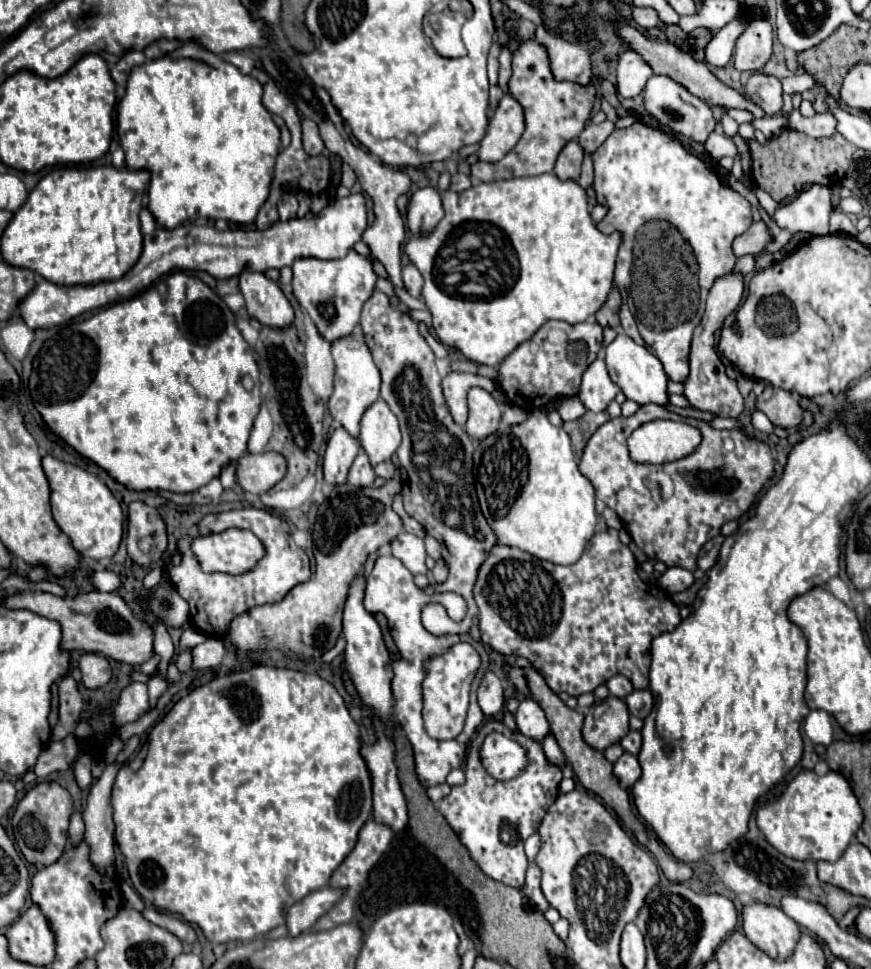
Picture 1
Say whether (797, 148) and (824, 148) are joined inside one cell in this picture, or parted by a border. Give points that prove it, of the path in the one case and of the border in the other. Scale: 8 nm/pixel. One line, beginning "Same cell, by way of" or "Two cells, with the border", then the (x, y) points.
Same cell, by way of (809, 145)

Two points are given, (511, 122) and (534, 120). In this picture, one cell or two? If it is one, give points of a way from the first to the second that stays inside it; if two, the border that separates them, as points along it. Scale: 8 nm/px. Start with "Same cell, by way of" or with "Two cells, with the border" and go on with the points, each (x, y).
Two cells, with the border (479, 160), (486, 161), (487, 163), (498, 163), (515, 147), (525, 130), (524, 109), (515, 97), (508, 94)

